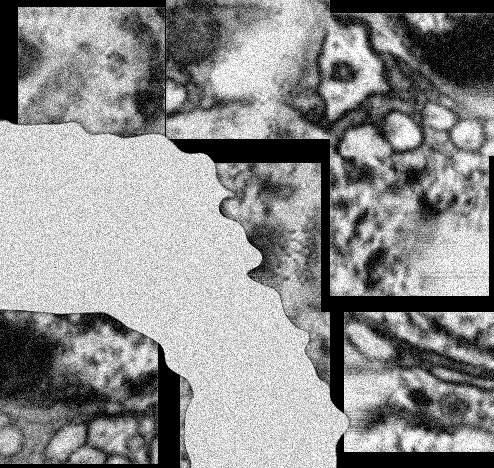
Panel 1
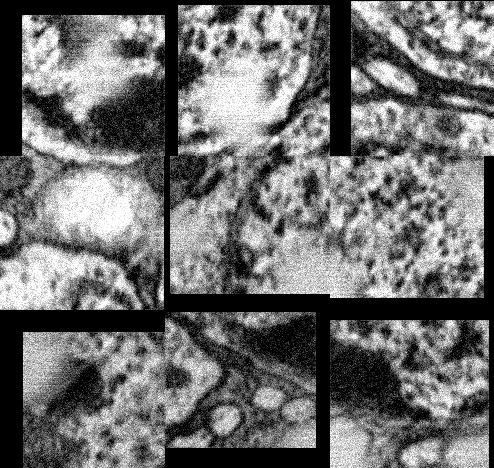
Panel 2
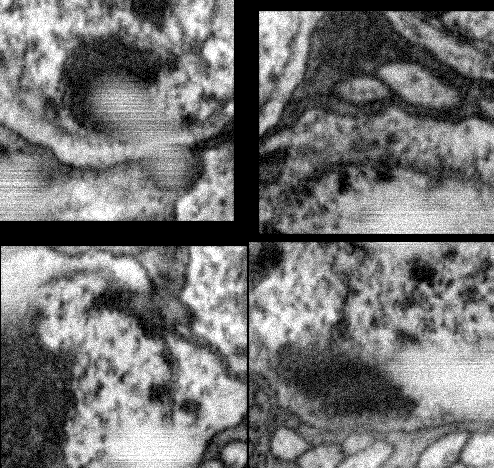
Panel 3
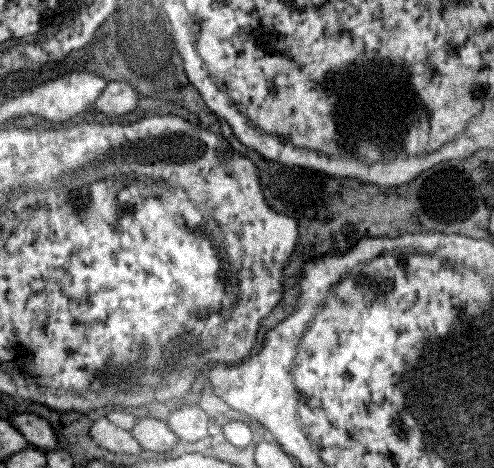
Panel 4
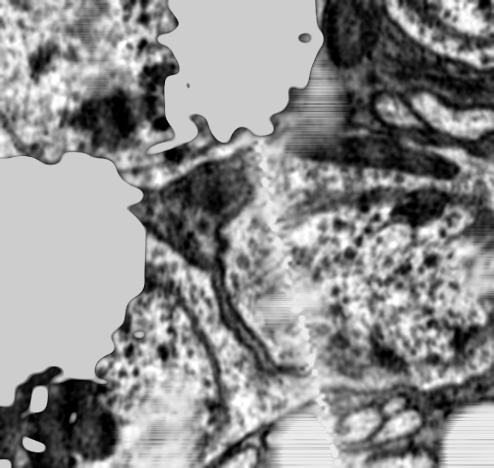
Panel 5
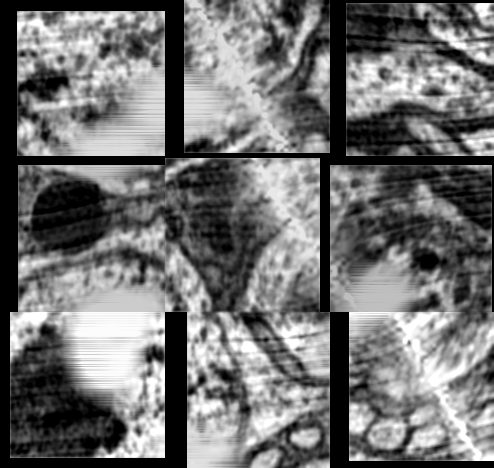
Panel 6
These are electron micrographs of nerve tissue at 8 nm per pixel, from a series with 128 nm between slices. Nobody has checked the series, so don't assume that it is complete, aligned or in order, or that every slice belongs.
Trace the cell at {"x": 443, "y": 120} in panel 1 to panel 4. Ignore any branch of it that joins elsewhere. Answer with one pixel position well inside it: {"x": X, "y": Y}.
{"x": 190, "y": 424}

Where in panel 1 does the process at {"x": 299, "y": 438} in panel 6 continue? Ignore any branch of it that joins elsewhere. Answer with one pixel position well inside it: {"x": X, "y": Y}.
{"x": 401, "y": 131}

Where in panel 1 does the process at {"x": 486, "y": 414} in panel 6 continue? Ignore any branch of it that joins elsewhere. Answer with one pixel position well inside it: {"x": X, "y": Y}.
{"x": 71, "y": 439}

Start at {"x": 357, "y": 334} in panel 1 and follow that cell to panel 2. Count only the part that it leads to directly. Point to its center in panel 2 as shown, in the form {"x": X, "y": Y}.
{"x": 393, "y": 78}

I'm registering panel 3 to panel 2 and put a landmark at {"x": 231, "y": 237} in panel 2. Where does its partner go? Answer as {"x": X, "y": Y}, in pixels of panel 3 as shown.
{"x": 228, "y": 256}

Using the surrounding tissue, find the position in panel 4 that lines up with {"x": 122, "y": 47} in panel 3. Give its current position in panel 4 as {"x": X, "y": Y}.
{"x": 364, "y": 66}

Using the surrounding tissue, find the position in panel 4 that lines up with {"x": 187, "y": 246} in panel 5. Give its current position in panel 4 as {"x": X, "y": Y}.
{"x": 310, "y": 240}

